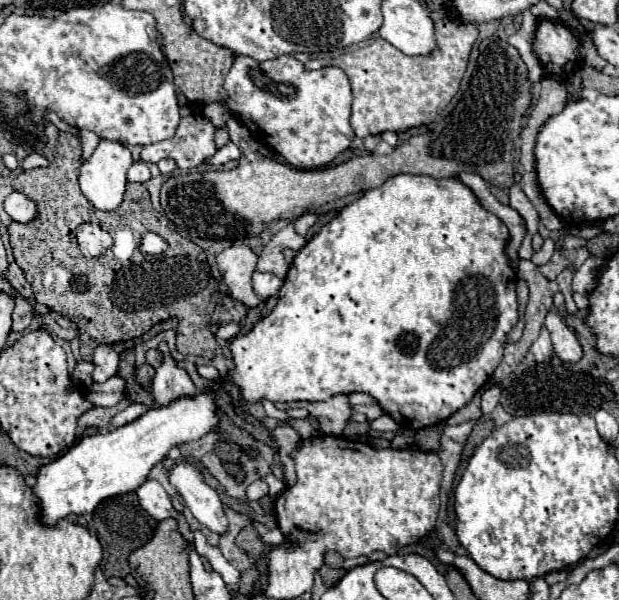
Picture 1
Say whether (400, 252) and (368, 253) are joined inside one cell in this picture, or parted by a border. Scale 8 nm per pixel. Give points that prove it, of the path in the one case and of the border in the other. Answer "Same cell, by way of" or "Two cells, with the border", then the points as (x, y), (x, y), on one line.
Same cell, by way of (384, 246)

